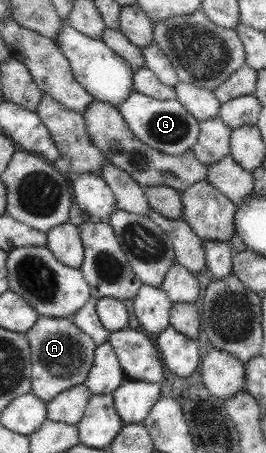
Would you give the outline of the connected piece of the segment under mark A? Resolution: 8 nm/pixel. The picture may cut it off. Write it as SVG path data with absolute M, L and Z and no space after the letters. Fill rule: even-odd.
M53 316L39 317L37 323L26 332L30 339L33 361L34 394L46 403L76 385L82 385L94 367L98 345L72 319Z

